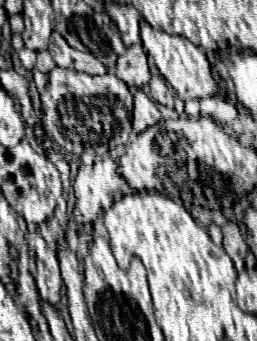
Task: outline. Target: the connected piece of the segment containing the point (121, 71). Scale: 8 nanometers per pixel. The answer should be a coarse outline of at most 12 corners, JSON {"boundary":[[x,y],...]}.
{"boundary":[[141,45],[127,47],[115,75],[131,89],[151,79]]}

